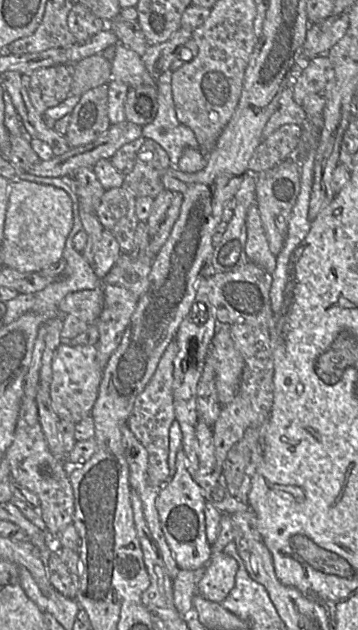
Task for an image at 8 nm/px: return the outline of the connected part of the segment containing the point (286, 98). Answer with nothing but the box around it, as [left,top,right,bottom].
[262,86,308,137]

